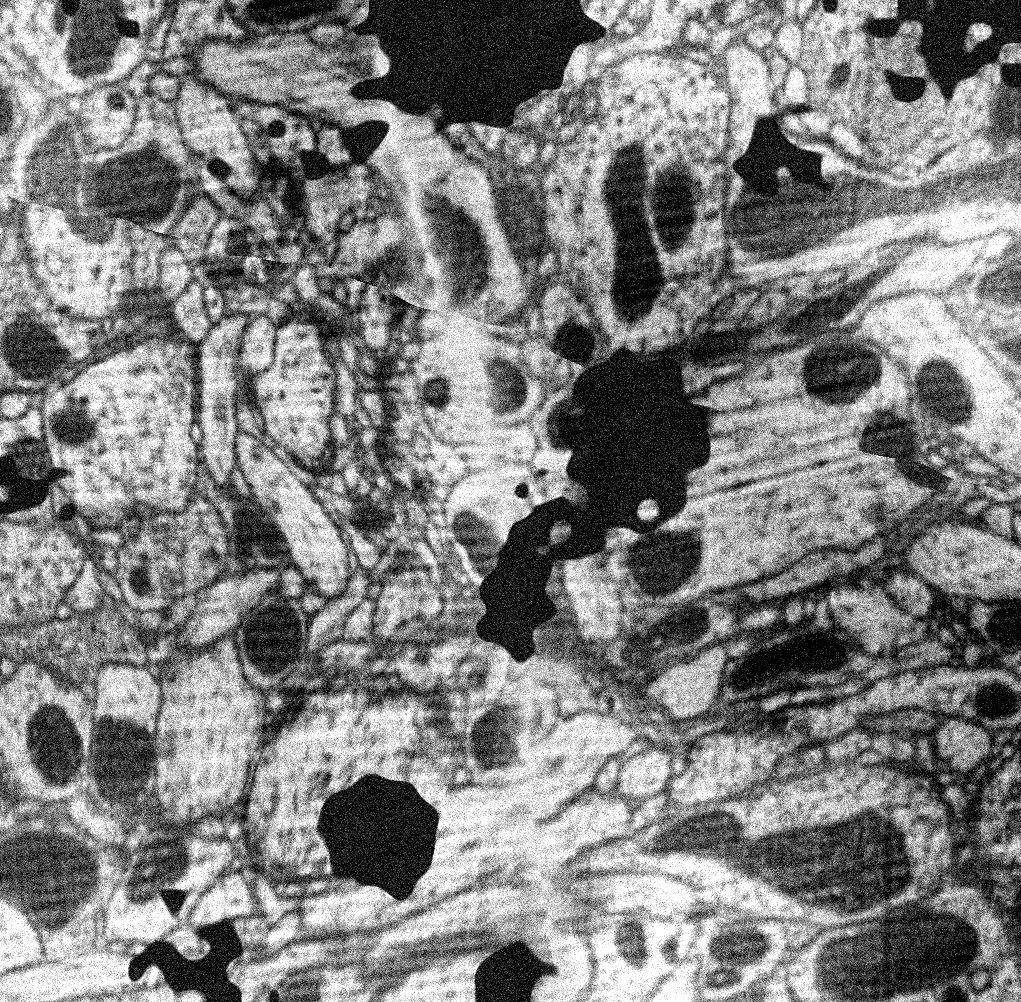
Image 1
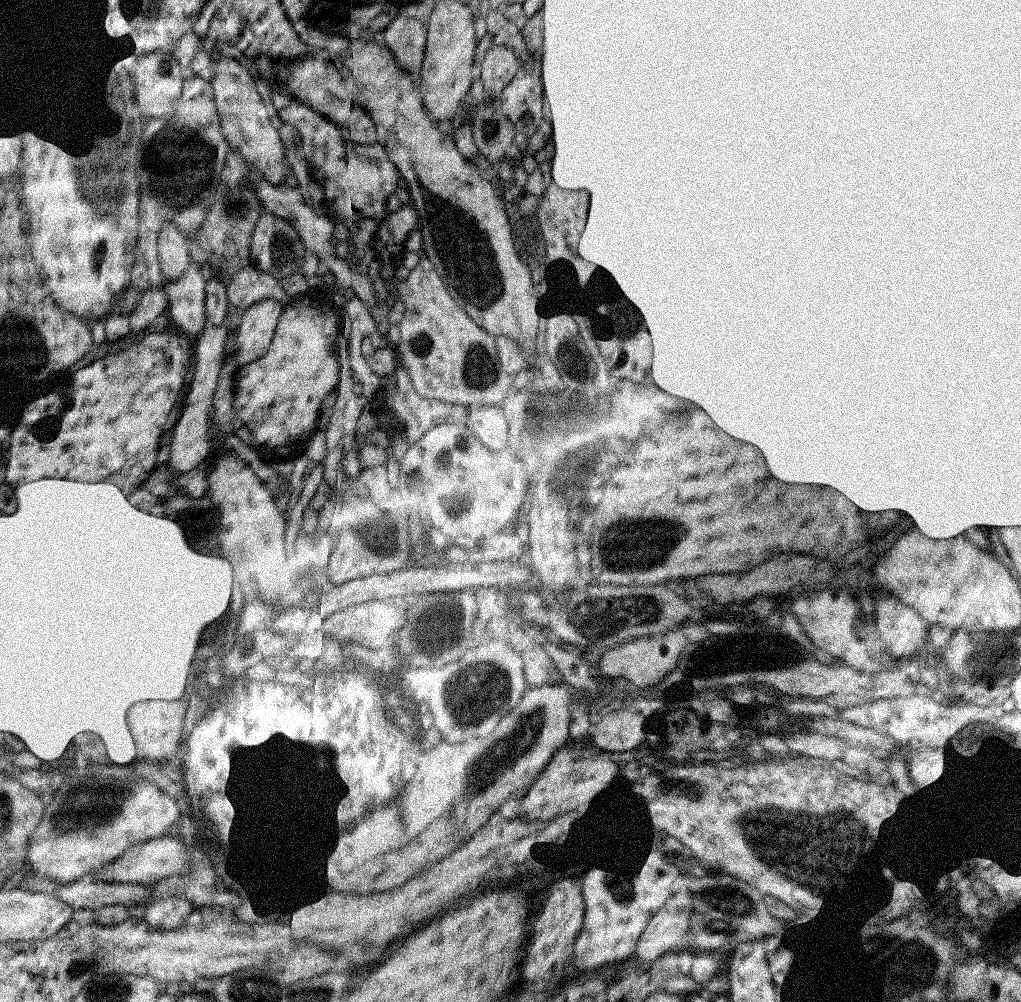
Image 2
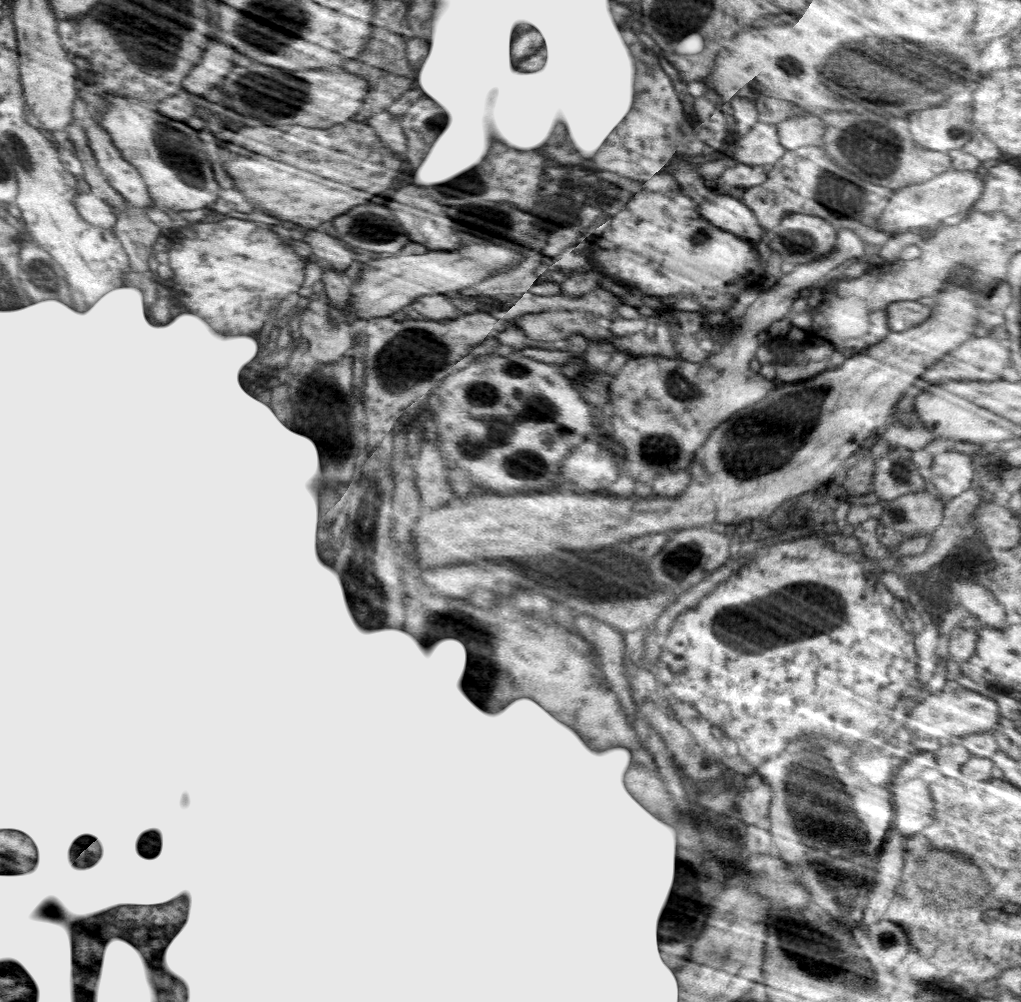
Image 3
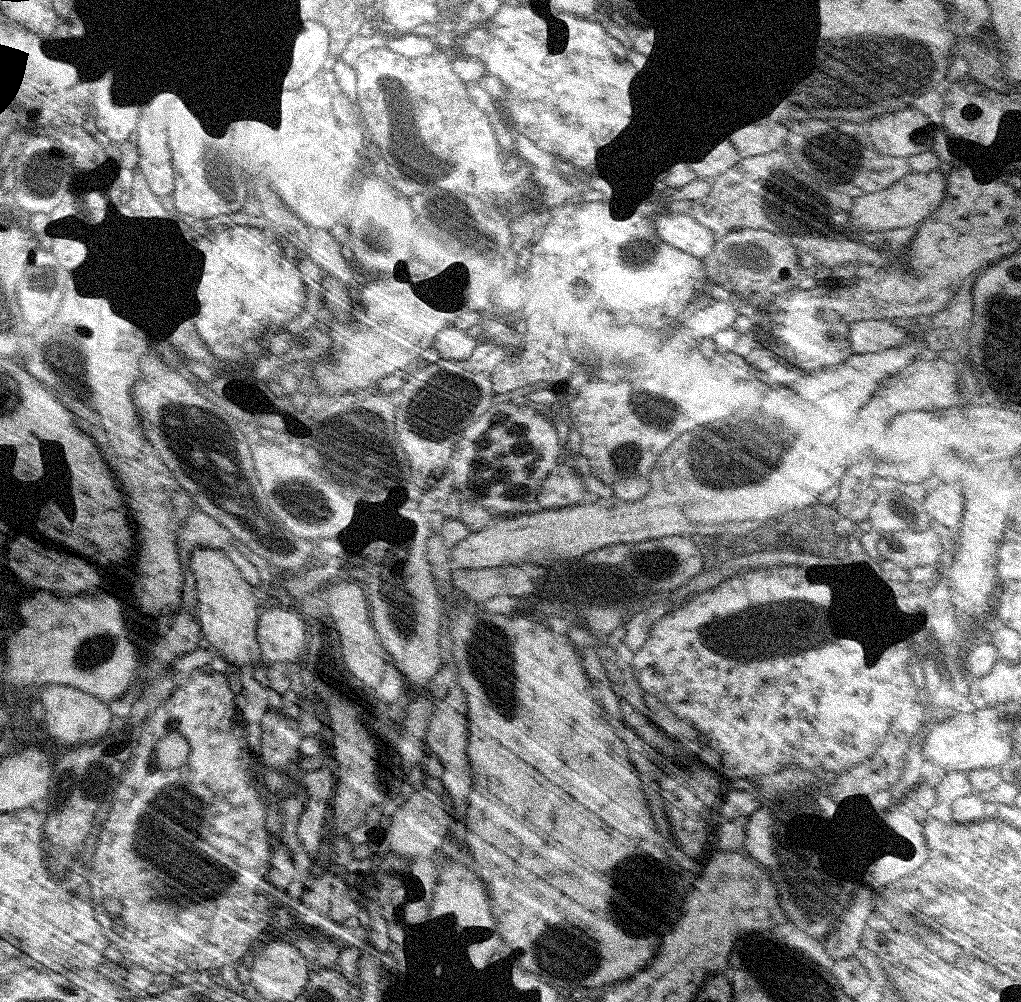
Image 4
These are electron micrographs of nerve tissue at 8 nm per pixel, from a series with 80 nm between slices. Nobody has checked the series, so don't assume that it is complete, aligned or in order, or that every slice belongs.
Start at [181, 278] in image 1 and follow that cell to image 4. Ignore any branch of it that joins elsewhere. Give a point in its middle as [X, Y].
[750, 141]

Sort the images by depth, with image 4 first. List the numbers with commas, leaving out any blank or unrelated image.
4, 3, 2, 1

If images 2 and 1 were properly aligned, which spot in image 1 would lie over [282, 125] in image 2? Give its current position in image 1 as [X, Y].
[245, 124]

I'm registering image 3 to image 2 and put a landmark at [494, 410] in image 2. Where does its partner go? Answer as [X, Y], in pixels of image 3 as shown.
[616, 473]

